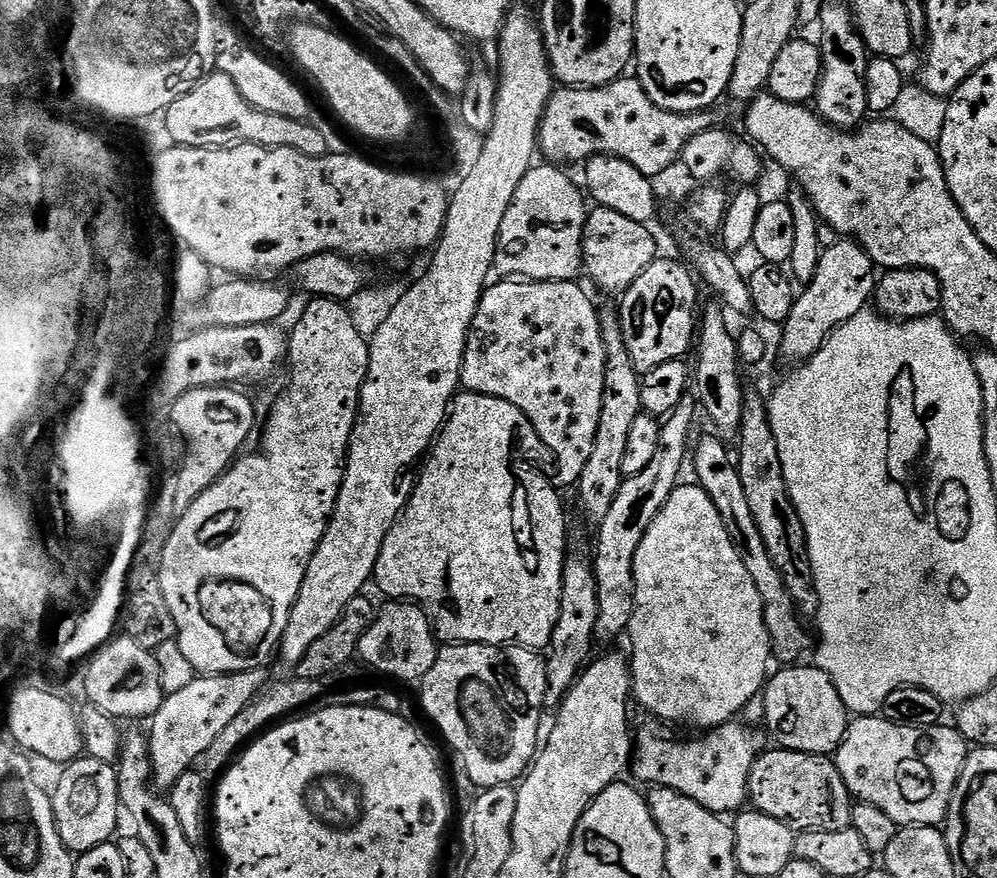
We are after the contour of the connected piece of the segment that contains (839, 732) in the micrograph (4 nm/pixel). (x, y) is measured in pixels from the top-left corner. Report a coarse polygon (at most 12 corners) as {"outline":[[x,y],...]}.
{"outline":[[784,666],[763,689],[767,735],[835,753],[850,713],[818,666]]}

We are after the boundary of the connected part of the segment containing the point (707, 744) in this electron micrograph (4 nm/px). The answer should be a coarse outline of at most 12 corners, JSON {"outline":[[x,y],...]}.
{"outline":[[741,722],[671,740],[644,728],[630,761],[641,785],[706,810],[749,803],[765,737]]}

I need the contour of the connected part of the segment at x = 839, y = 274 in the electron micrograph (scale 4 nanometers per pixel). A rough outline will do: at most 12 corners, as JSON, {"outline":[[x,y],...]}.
{"outline":[[861,244],[821,251],[784,319],[780,352],[806,362],[869,307],[878,272]]}

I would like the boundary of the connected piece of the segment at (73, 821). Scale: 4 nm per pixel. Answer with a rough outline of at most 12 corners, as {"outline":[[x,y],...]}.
{"outline":[[77,758],[51,795],[62,842],[89,852],[117,835],[117,769]]}

